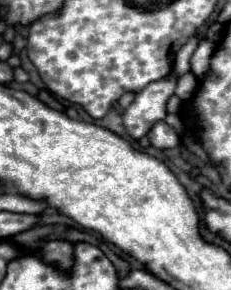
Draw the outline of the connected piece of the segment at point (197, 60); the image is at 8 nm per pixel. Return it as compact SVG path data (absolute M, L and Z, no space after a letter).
M201 39L199 41L199 47L195 49L195 53L191 57L191 71L195 73L195 77L201 77L207 71L213 51L215 51L215 43L213 41L209 41L209 39Z

